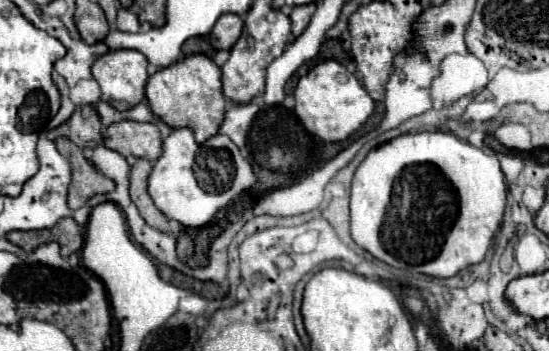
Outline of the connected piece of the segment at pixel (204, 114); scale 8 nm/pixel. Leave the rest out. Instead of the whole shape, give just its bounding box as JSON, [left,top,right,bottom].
[145,54,225,142]

